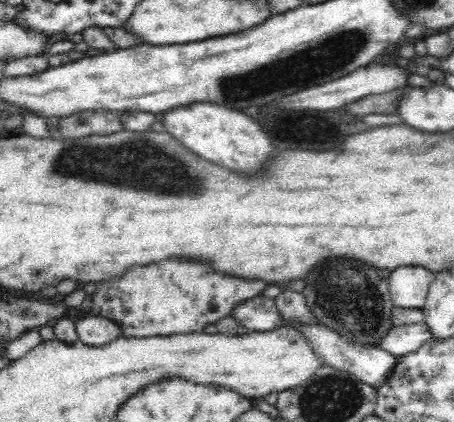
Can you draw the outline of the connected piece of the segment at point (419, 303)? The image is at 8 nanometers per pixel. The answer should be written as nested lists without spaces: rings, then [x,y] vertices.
[[[420,266],[396,268],[386,280],[392,306],[407,310],[422,310],[430,283],[435,278],[434,273]]]

